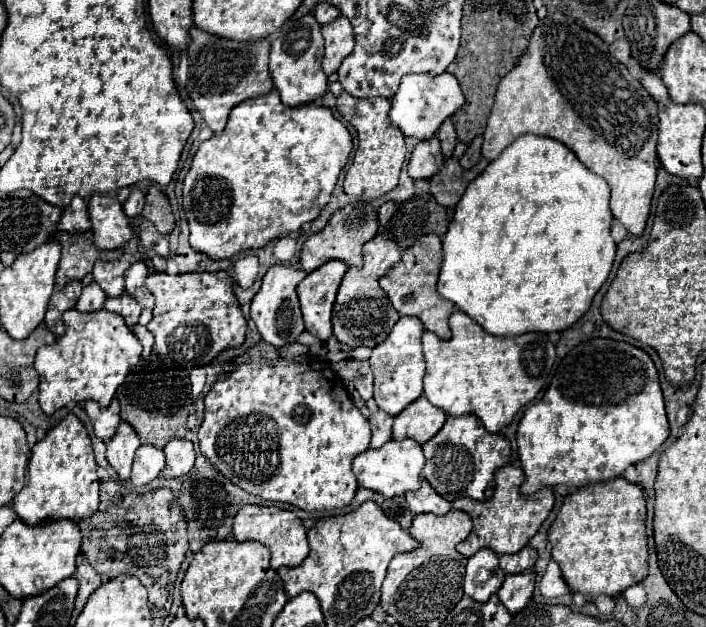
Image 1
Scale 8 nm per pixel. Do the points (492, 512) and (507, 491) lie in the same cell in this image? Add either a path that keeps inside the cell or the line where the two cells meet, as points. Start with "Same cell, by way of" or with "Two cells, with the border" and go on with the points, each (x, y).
Same cell, by way of (495, 500)

